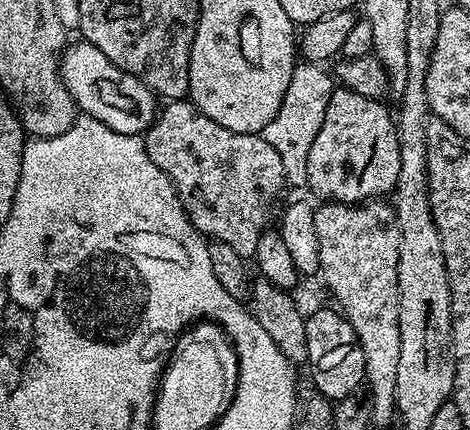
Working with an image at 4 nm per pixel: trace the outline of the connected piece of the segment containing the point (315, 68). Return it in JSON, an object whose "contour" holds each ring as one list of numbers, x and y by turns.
{"contour":[[298,63,287,85,287,94,283,94,283,106,279,106,279,114,267,122,263,133,265,140,275,146,279,158,283,158,285,183,292,187,294,184,304,189,307,185,307,154,311,154,311,142,315,142,315,134,319,134,319,126,323,126,327,102,331,102,335,87,334,77,323,69,320,63]]}

